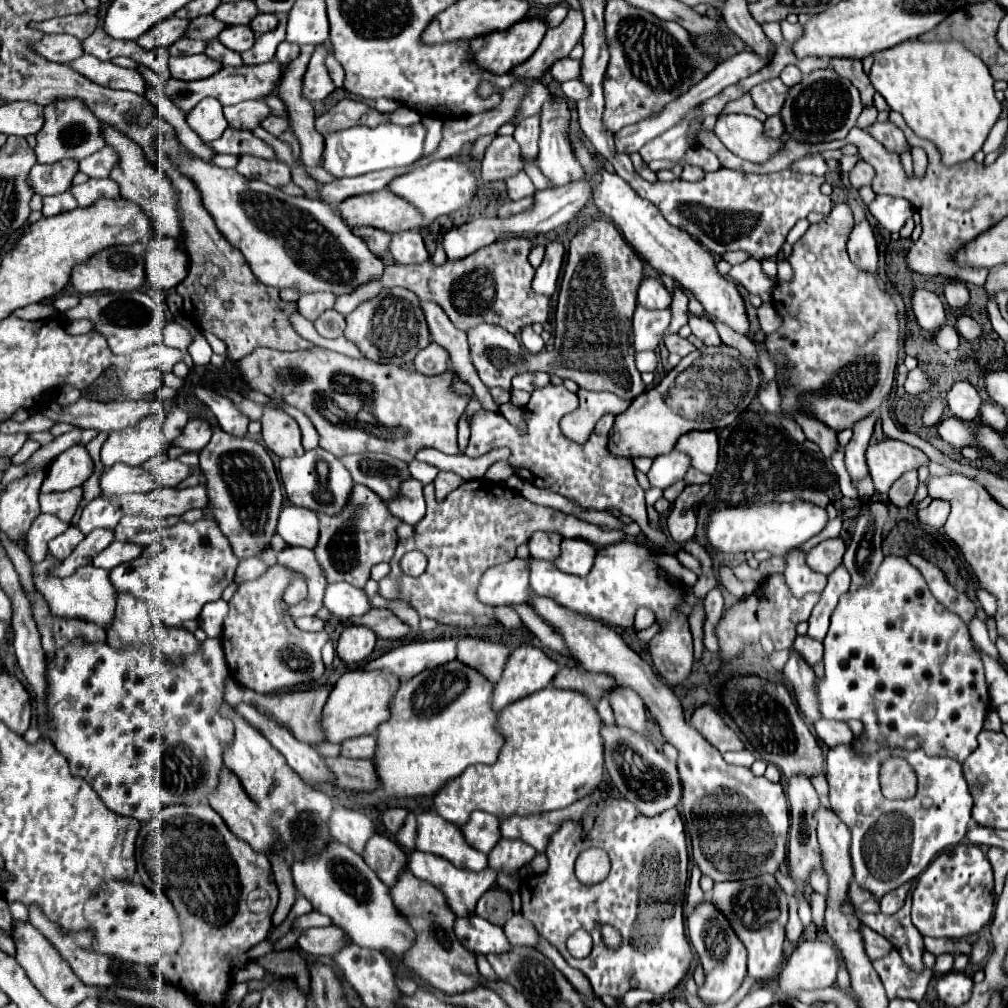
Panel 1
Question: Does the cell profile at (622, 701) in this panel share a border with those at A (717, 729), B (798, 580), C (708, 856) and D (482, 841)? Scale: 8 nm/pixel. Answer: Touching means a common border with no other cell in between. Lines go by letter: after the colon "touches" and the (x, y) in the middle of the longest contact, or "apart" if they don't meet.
A: apart
B: apart
C: touches (639, 696)
D: apart

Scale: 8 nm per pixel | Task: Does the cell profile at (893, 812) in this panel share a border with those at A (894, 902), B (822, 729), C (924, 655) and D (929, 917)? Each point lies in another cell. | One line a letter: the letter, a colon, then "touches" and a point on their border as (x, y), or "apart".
A: touches (893, 889)
B: touches (839, 744)
C: touches (908, 749)
D: touches (940, 854)

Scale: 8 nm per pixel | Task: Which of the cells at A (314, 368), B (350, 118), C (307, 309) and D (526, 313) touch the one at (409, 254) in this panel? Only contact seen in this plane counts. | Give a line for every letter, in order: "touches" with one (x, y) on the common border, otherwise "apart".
A: apart
B: apart
C: apart
D: touches (409, 263)

